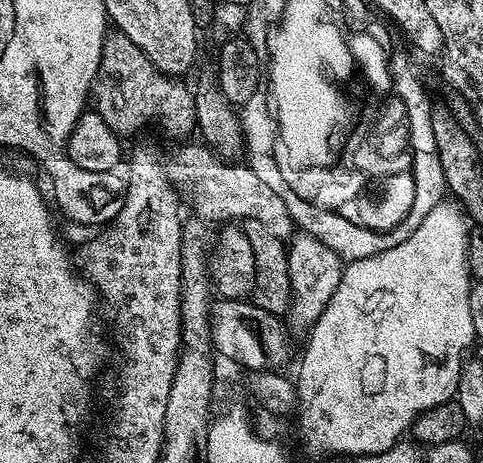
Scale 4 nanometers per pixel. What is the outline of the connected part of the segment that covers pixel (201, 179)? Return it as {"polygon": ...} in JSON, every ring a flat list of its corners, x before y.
{"polygon":[[195,142,177,149,166,161,166,170,180,201,189,204,200,220,211,224,213,220,253,219,283,240,294,235,295,223,281,194,272,191,247,164,222,160,208,146]]}

